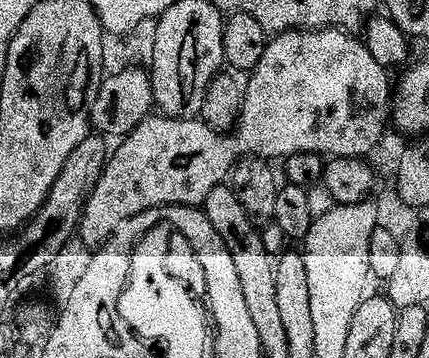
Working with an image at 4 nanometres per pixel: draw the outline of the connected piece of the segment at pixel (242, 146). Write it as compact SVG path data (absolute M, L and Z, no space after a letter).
M340 28L328 30L288 30L284 34L271 37L266 43L266 51L260 60L258 69L249 75L246 82L246 99L242 109L242 119L233 133L219 132L207 126L201 120L179 120L167 118L165 116L151 116L142 125L137 126L128 137L121 139L122 146L113 151L112 157L107 165L105 172L102 173L100 184L96 184L96 192L86 202L86 211L82 214L82 225L80 227L80 238L83 238L88 245L98 248L107 240L114 237L128 220L140 216L149 210L157 210L159 206L192 206L201 207L206 198L212 192L212 188L223 185L233 175L235 166L243 161L247 156L253 156L263 160L285 160L297 154L320 154L326 158L366 158L382 140L386 126L389 127L392 116L392 105L394 91L390 88L389 71L380 66L380 63L372 57L372 53L367 48L365 41L359 37L354 38L349 31Z

